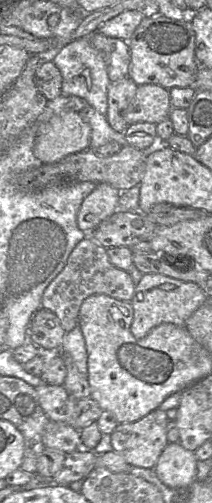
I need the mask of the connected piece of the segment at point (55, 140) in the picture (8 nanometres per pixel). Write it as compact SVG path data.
M63 111L37 127L33 153L43 164L89 148L91 128L75 111Z

